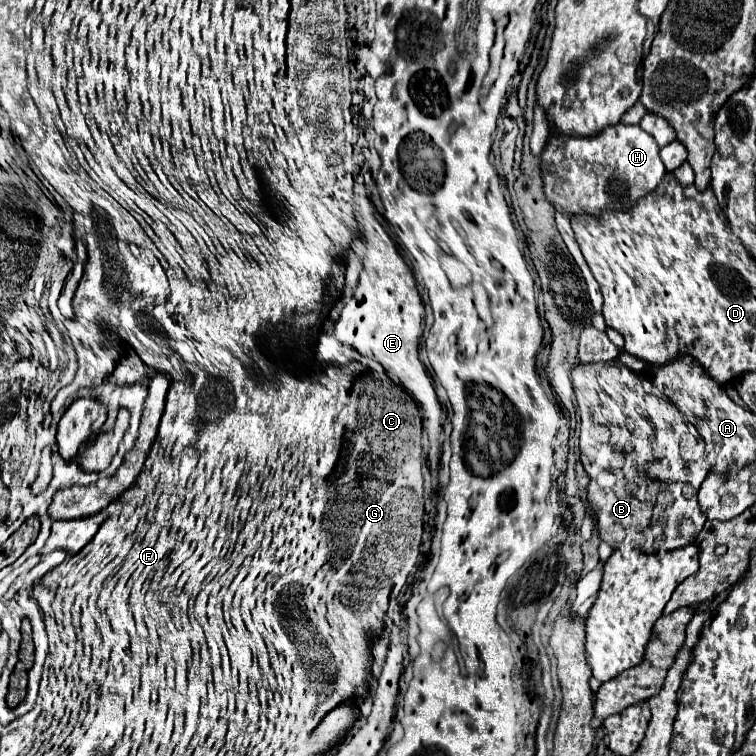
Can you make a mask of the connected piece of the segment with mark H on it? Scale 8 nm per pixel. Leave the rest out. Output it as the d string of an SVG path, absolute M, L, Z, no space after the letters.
M622 122L608 126L590 138L548 136L540 154L540 170L546 200L570 218L600 218L602 212L628 212L640 198L650 194L666 174L656 140L640 126Z

